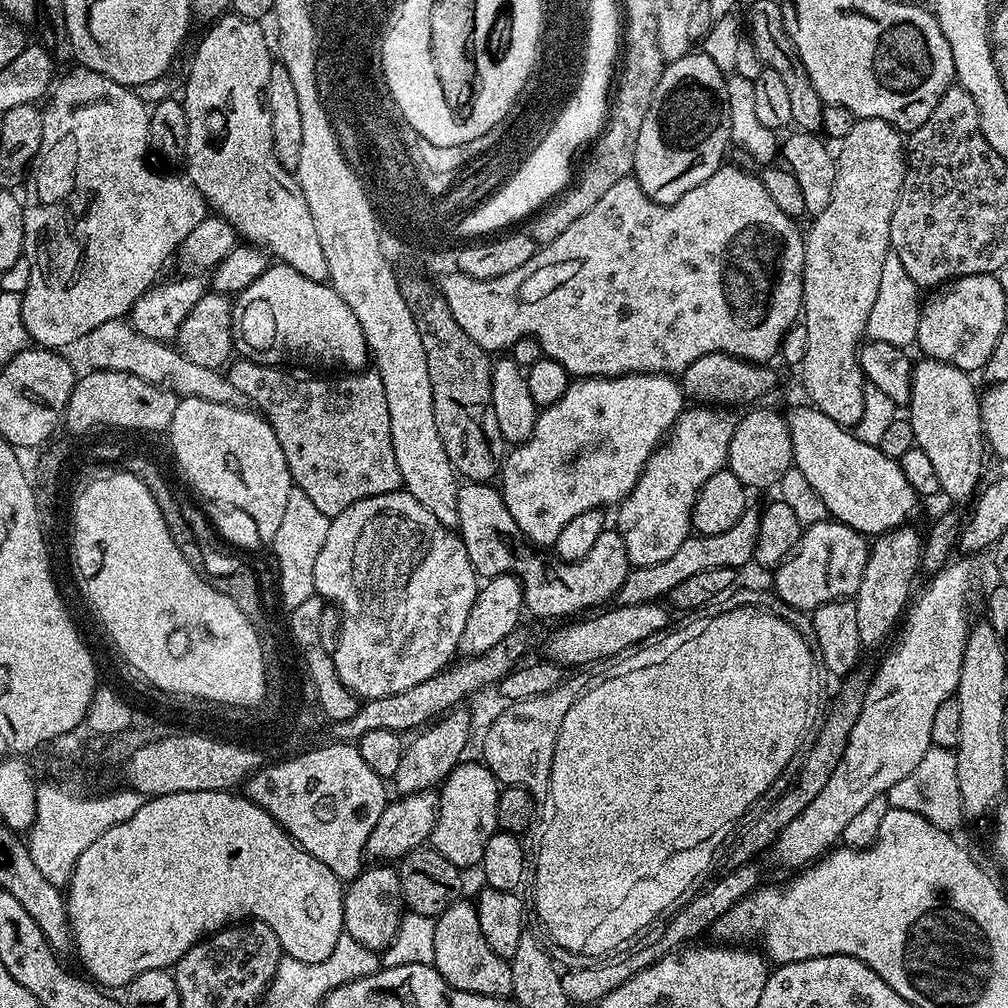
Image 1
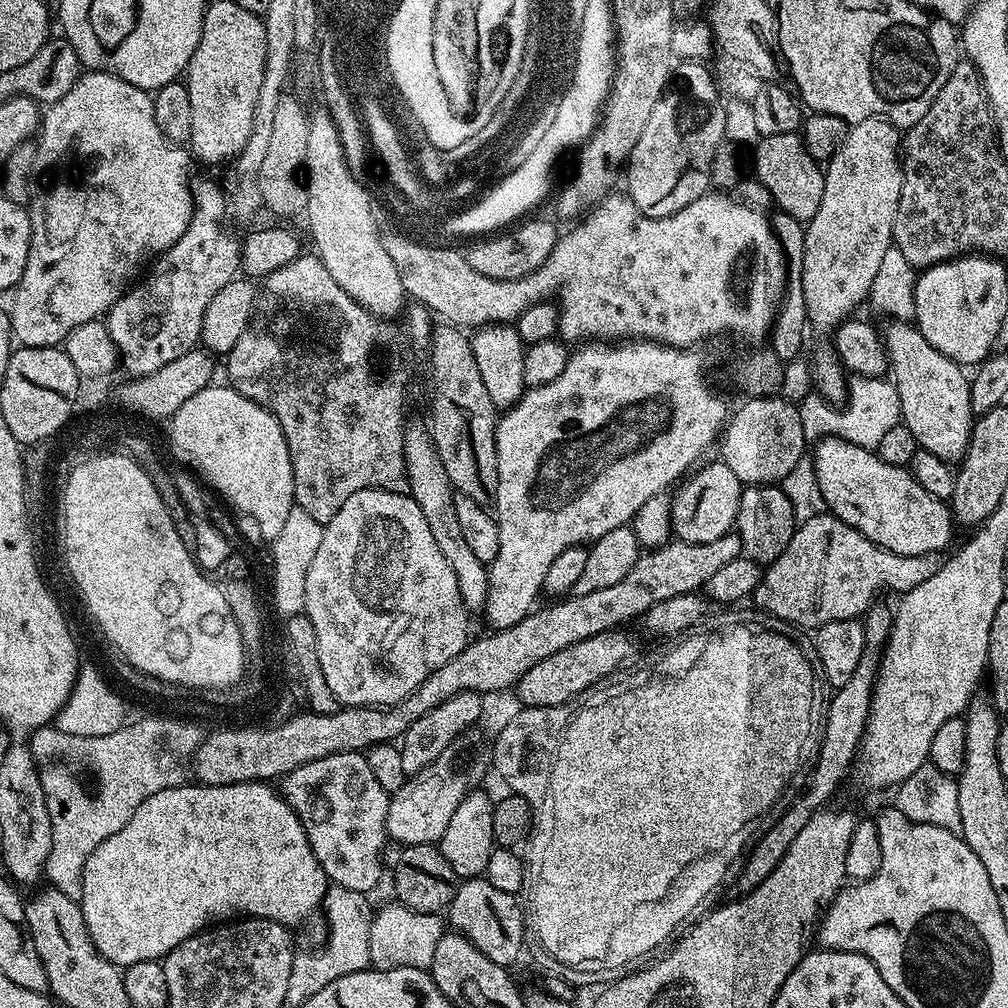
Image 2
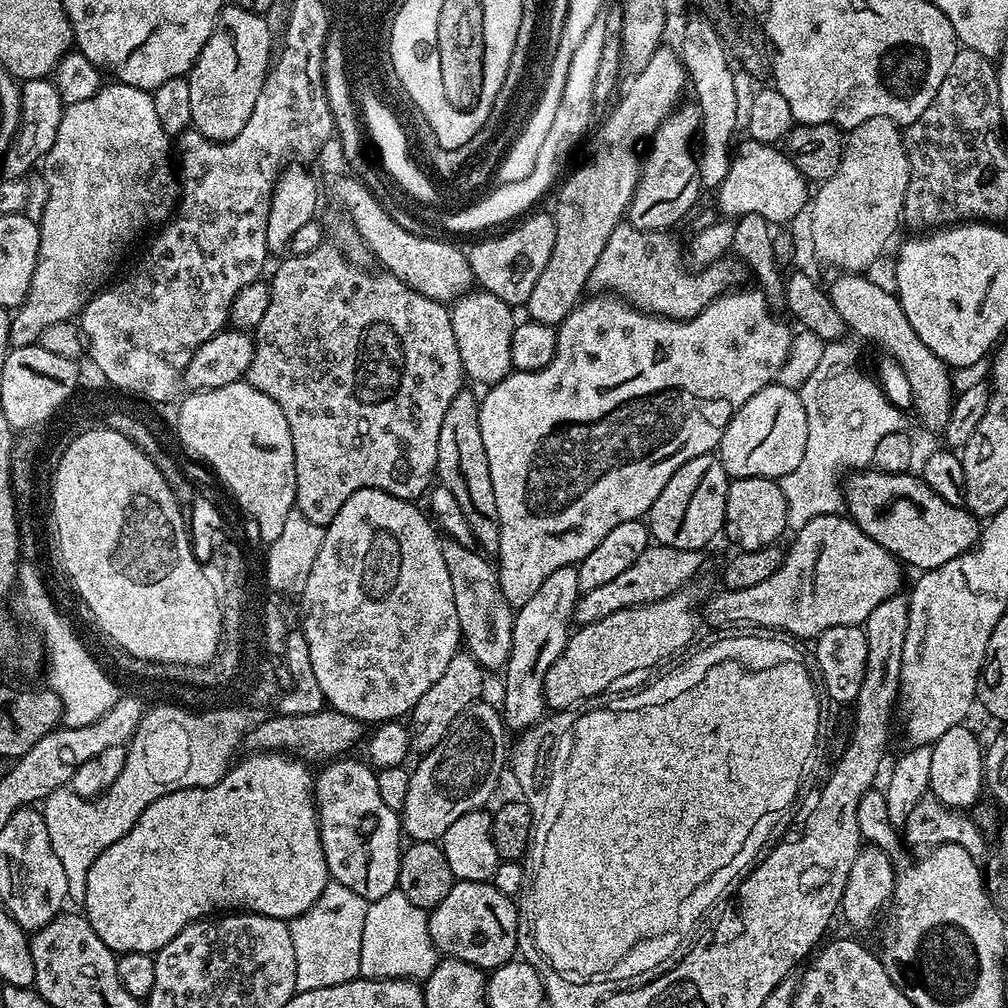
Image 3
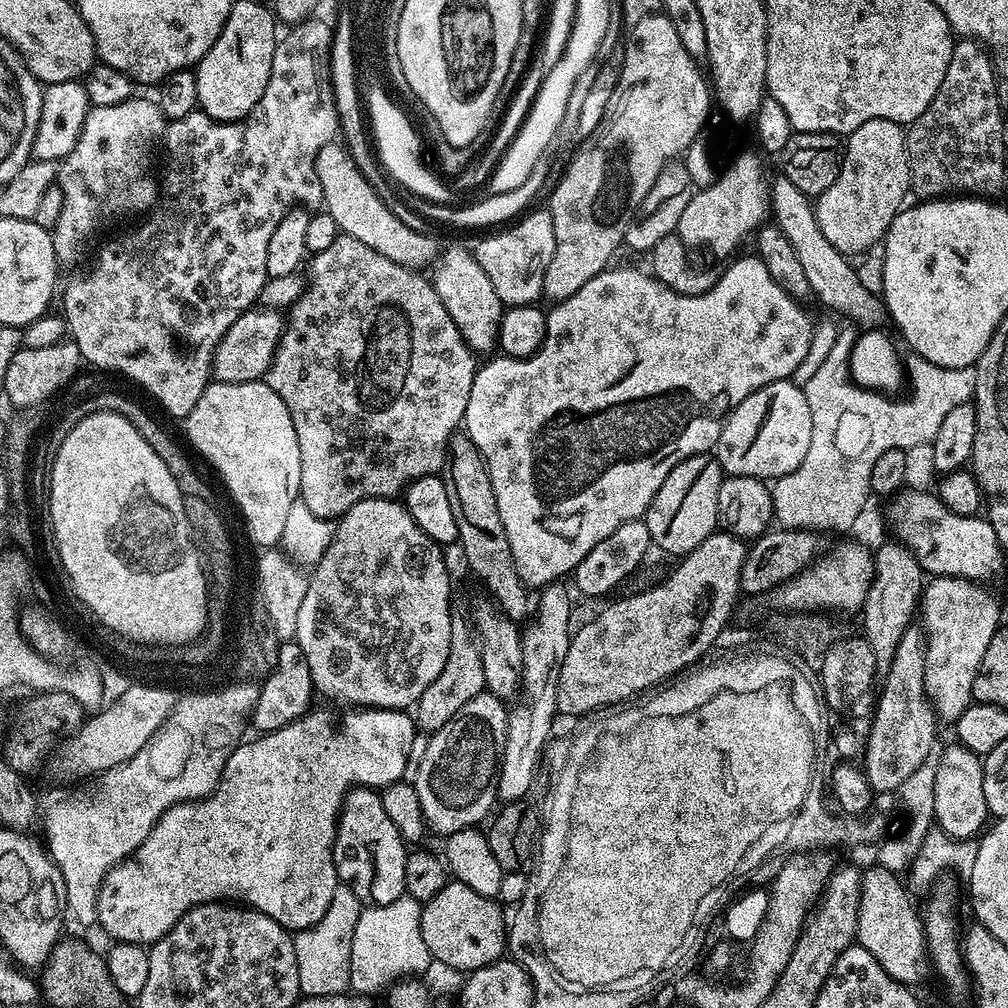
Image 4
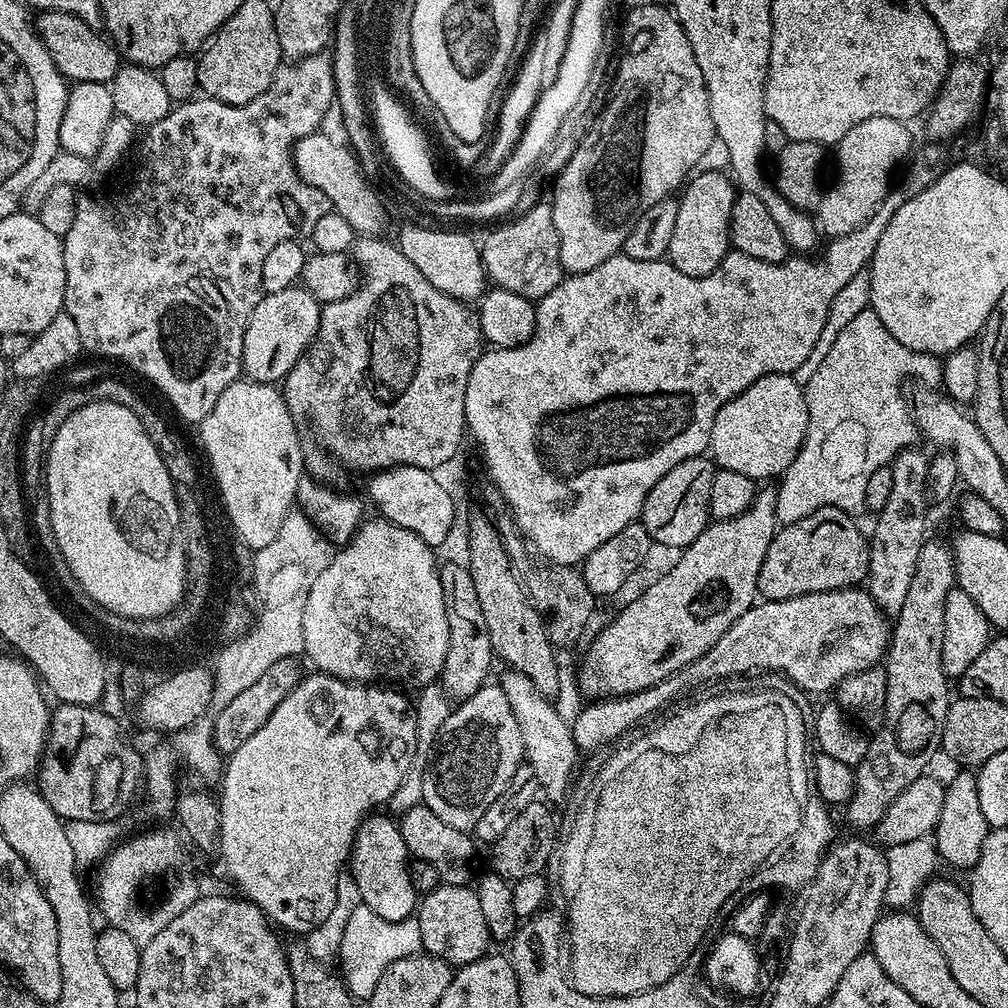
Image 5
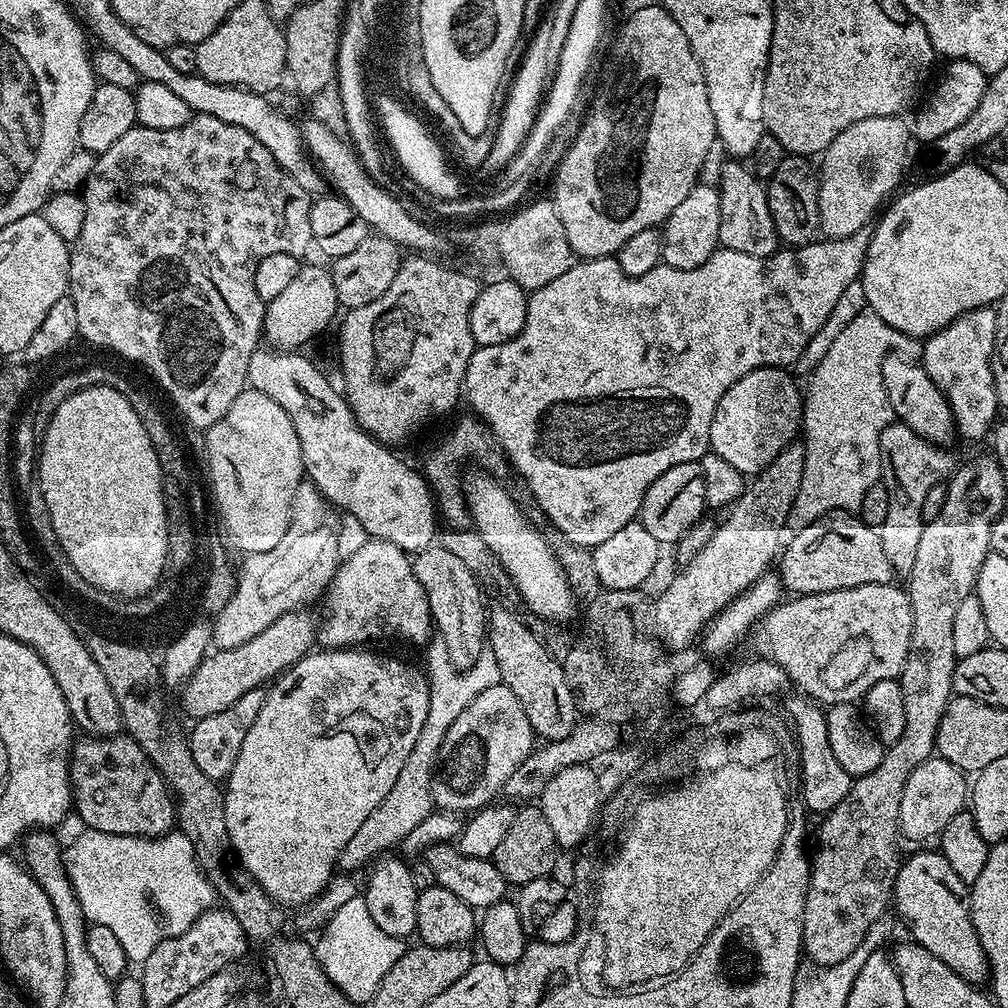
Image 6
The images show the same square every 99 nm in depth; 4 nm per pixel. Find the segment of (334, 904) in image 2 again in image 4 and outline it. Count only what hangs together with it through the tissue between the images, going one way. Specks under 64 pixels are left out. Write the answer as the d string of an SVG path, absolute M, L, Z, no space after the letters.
M337 883L330 910L309 928L301 928L293 935L294 954L298 958L298 982L301 993L310 996L343 996L350 988L350 942L354 926L362 911L362 902L346 885Z

